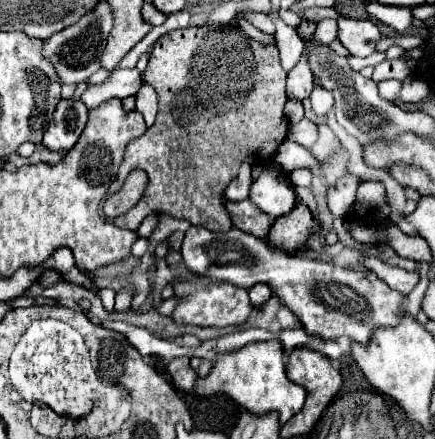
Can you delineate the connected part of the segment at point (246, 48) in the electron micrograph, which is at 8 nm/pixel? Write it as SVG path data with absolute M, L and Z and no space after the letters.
M205 25L175 29L163 35L151 49L143 79L157 91L157 121L151 129L147 129L143 137L133 139L133 143L127 147L125 161L117 179L109 187L109 195L115 195L123 187L131 169L147 171L147 191L133 209L109 221L123 229L137 229L151 211L161 211L177 219L185 219L191 225L203 225L211 231L229 231L233 225L223 203L225 187L231 183L231 179L237 177L241 163L269 163L287 135L289 121L283 115L283 107L287 103L285 79L287 73L279 63L277 47L263 47L261 43L253 41L241 27Z

